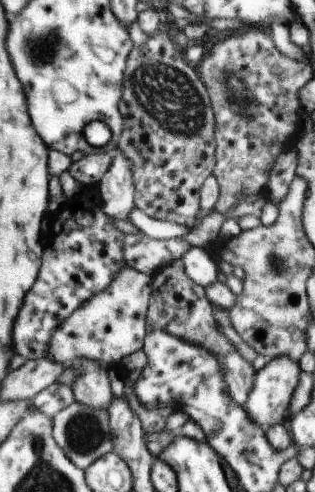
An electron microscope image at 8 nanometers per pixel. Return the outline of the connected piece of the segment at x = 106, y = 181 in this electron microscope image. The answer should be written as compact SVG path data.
M119 150L97 186L105 214L120 221L128 220L130 211L135 207L134 182L131 163Z

